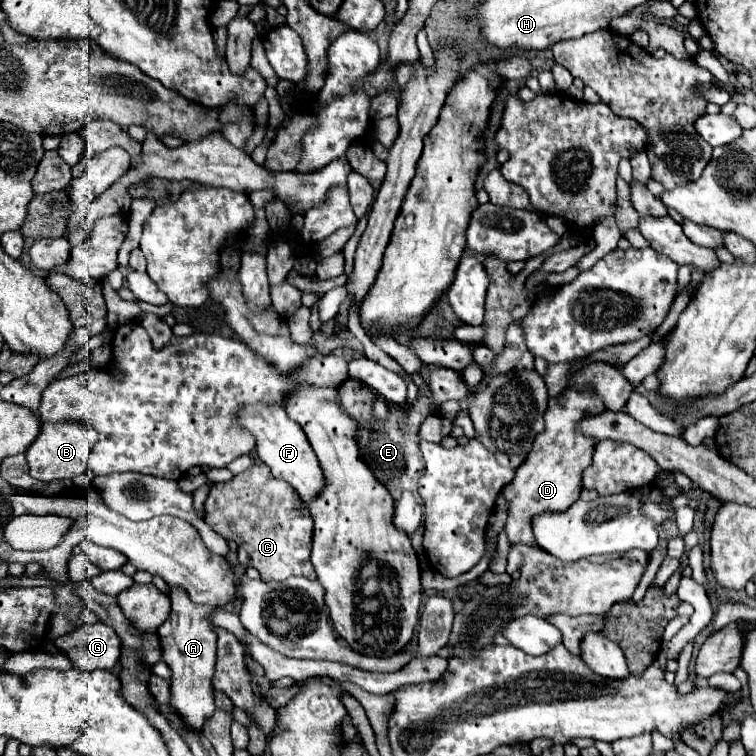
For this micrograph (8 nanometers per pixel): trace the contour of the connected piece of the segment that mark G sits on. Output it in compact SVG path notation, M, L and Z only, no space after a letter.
M100 621L94 625L78 627L76 631L58 637L54 645L62 653L66 653L74 669L80 669L84 673L96 669L114 671L122 649L122 641L116 631Z

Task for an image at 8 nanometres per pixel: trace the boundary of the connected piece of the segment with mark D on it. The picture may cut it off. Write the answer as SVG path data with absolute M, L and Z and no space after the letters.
M564 391L564 397L550 397L544 415L546 429L534 441L526 461L516 469L514 479L504 487L508 499L508 521L506 533L512 543L536 545L532 535L532 517L544 511L566 511L582 491L582 471L590 465L594 453L594 439L586 439L578 431L578 419L582 415L598 415L606 411L606 405L598 395L578 395L578 391Z

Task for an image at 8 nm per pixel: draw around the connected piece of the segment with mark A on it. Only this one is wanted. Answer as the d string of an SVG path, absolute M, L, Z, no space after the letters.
M172 589L172 611L170 617L158 629L160 647L162 647L162 661L170 667L170 705L174 713L180 713L182 723L186 719L194 723L194 727L202 727L214 715L214 663L216 663L216 631L212 623L206 619L214 607L196 605L188 599L188 595L180 589Z

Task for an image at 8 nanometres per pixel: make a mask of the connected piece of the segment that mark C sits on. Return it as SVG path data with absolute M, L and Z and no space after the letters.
M254 463L226 483L216 483L204 503L206 523L224 539L238 543L238 559L246 567L260 571L264 581L284 581L292 575L316 579L310 563L314 521L308 505L286 483L272 477L264 463Z

